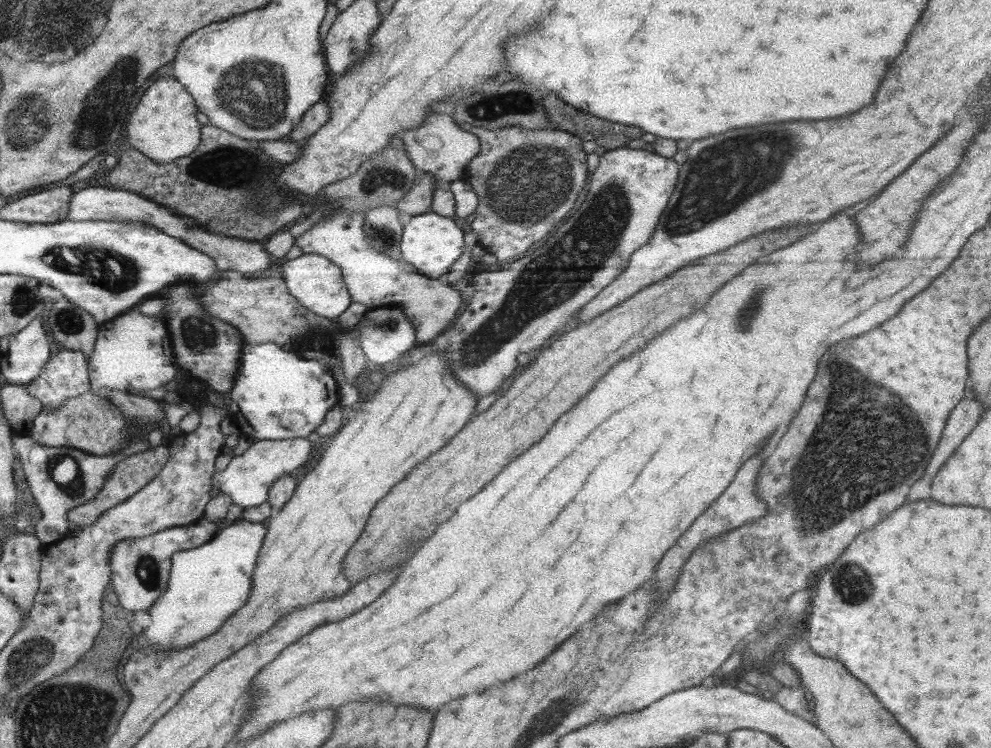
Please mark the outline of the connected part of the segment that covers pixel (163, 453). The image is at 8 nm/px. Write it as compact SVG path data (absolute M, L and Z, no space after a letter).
M163 443L154 448L132 453L130 456L126 456L126 458L118 461L114 465L114 469L105 476L104 484L97 495L88 502L68 511L68 521L74 528L92 524L102 512L106 512L108 508L114 508L114 506L122 504L126 498L130 498L145 484L148 484L162 470L162 467L168 461L168 457L167 445Z

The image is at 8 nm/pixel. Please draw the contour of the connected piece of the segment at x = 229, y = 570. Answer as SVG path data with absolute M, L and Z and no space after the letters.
M240 518L234 524L218 531L209 542L196 548L175 552L171 558L170 580L166 591L162 592L162 596L158 597L158 601L148 610L152 623L140 634L144 636L146 644L156 652L184 650L186 646L192 646L194 642L214 634L222 626L222 622L230 618L230 614L242 608L246 604L246 598L250 598L252 574L256 568L258 552L263 546L266 531L261 523L248 522Z

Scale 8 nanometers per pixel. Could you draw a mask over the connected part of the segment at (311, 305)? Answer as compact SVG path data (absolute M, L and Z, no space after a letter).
M302 254L292 260L288 259L282 266L282 279L285 281L288 293L316 316L336 319L352 304L341 271L320 254Z

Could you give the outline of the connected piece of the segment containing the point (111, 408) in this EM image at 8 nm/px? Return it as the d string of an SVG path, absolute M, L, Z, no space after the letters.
M91 392L86 393L75 398L68 398L58 409L48 411L42 408L42 411L34 418L34 422L31 423L26 434L46 446L72 447L96 456L110 455L114 449L125 446L128 443L129 435L123 413L109 400L103 400L91 394Z

